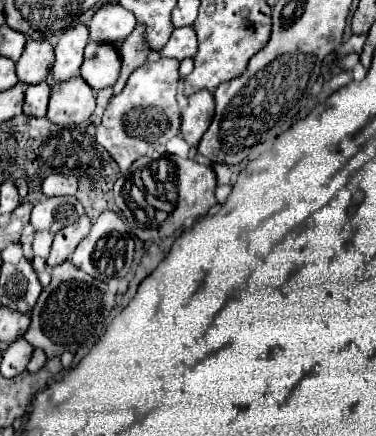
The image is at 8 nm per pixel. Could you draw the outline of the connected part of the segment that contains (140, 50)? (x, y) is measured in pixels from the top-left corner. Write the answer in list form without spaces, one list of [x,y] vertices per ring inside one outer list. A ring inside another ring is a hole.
[[[138,23],[136,29],[124,39],[124,43],[120,45],[118,53],[120,53],[120,59],[122,59],[122,73],[118,77],[118,81],[114,83],[114,93],[120,93],[130,77],[130,73],[134,69],[138,69],[146,59],[148,59],[148,53],[150,53],[150,47],[144,39],[144,31],[146,31],[146,25]]]

